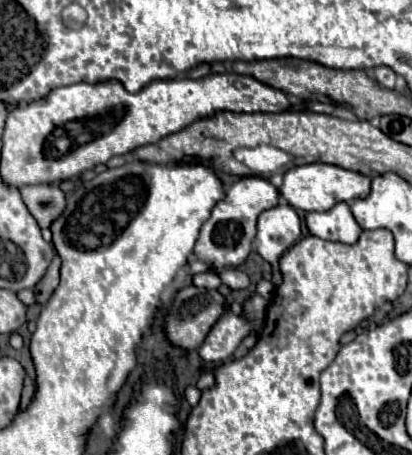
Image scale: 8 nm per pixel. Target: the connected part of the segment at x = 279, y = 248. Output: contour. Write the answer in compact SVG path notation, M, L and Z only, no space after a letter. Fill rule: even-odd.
M280 201L276 207L260 213L254 247L271 264L273 269L271 282L275 287L282 282L278 259L298 239L300 239L300 217L286 201Z

